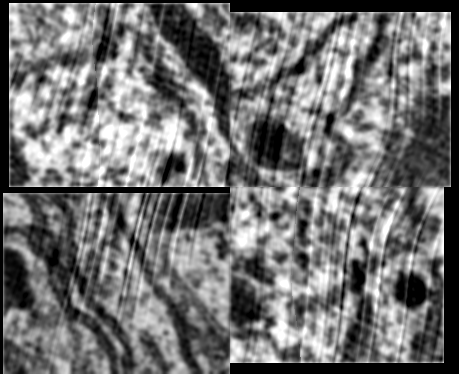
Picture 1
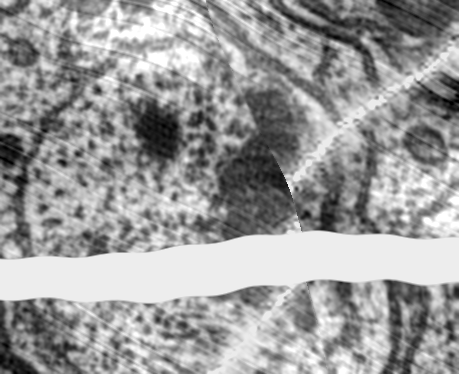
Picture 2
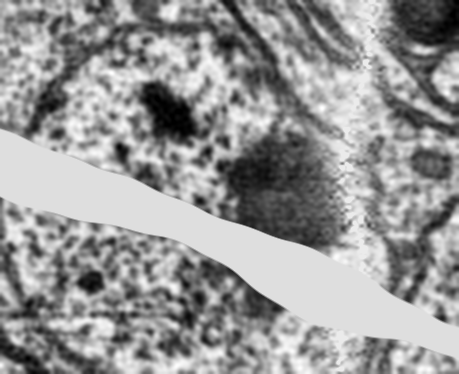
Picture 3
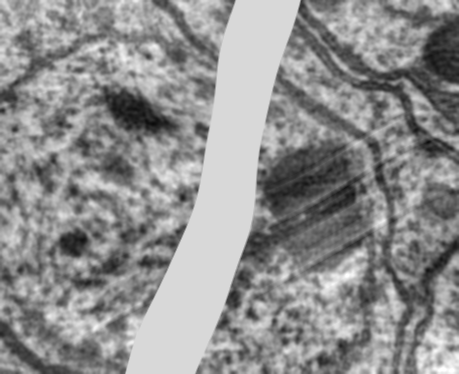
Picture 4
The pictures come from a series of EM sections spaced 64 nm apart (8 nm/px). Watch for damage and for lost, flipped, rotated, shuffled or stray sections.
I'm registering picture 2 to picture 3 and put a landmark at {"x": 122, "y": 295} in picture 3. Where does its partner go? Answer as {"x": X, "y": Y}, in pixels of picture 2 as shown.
{"x": 120, "y": 314}

